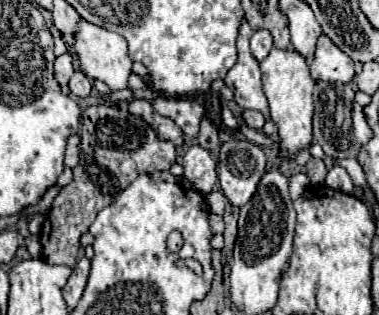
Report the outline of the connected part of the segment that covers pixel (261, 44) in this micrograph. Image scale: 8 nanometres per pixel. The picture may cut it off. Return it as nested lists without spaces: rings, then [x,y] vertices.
[[[261,29],[261,31],[255,31],[253,37],[251,37],[251,53],[257,61],[263,61],[267,57],[267,53],[271,51],[273,47],[273,37],[269,31]]]

